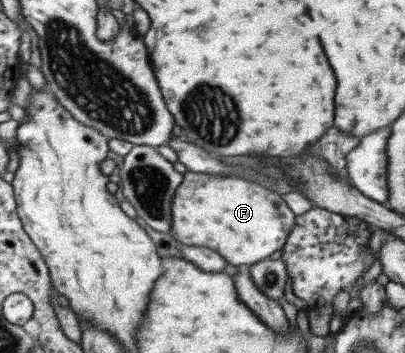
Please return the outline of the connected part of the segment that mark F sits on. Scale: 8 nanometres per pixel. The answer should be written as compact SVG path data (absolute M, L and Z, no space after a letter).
M185 171L170 204L169 234L186 246L205 246L232 266L248 266L268 259L286 242L295 217L273 192L241 178Z

